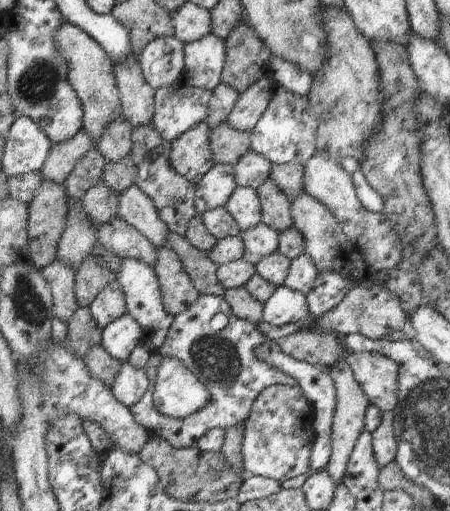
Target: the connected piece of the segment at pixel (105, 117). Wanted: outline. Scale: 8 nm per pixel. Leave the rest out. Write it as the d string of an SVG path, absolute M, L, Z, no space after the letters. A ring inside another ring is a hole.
M63 23L54 33L54 44L59 55L64 57L68 69L68 82L76 91L84 109L83 129L91 136L94 147L103 135L105 128L114 119L117 112L121 113L122 101L117 89L116 79L112 70L112 59L105 50L87 35L79 26Z

